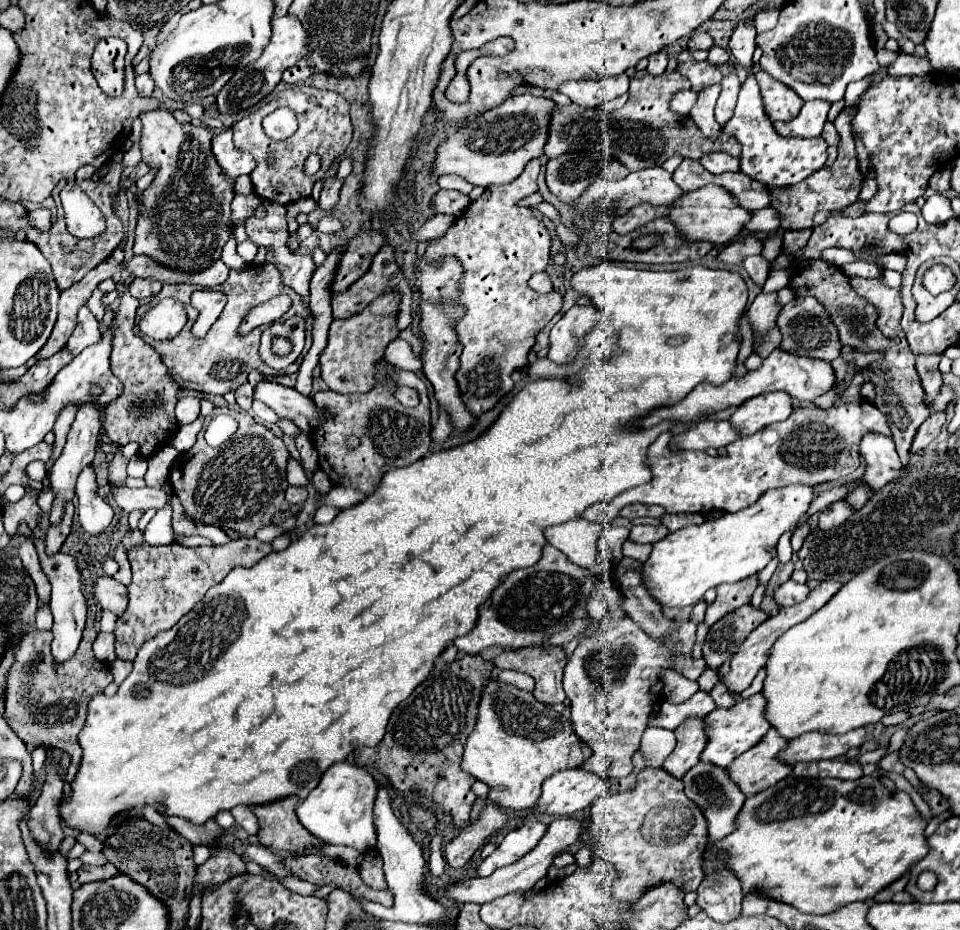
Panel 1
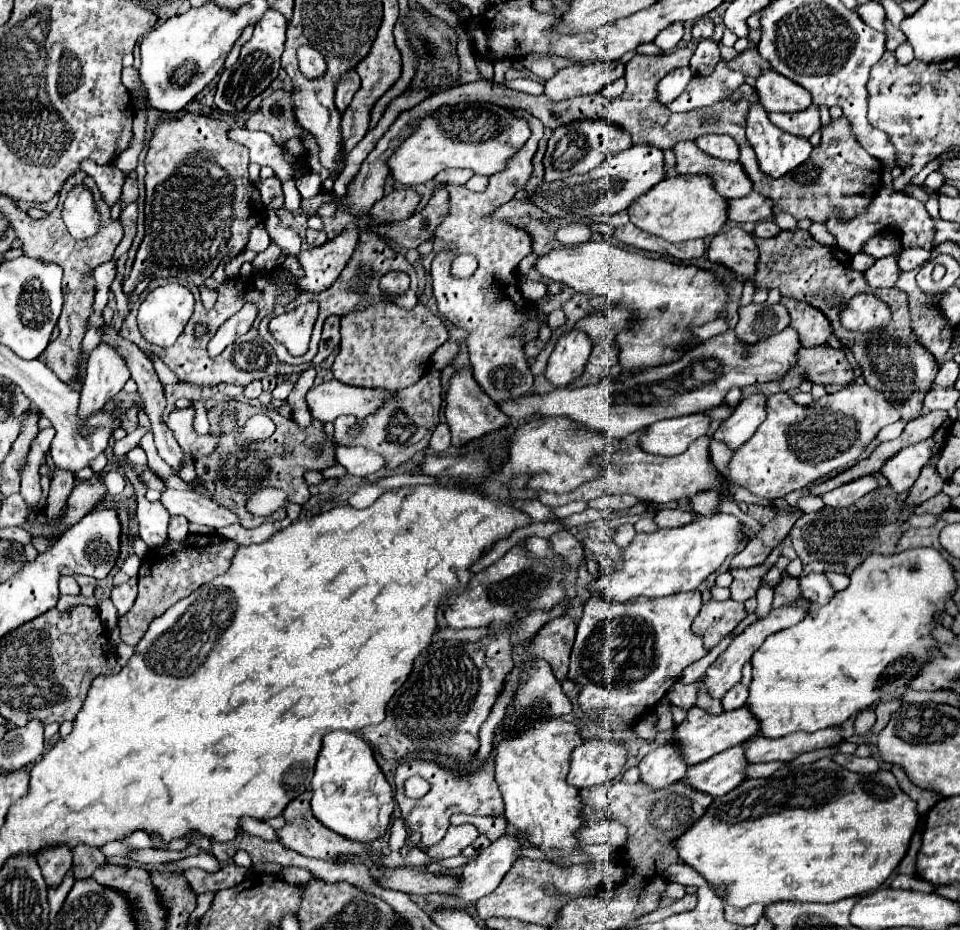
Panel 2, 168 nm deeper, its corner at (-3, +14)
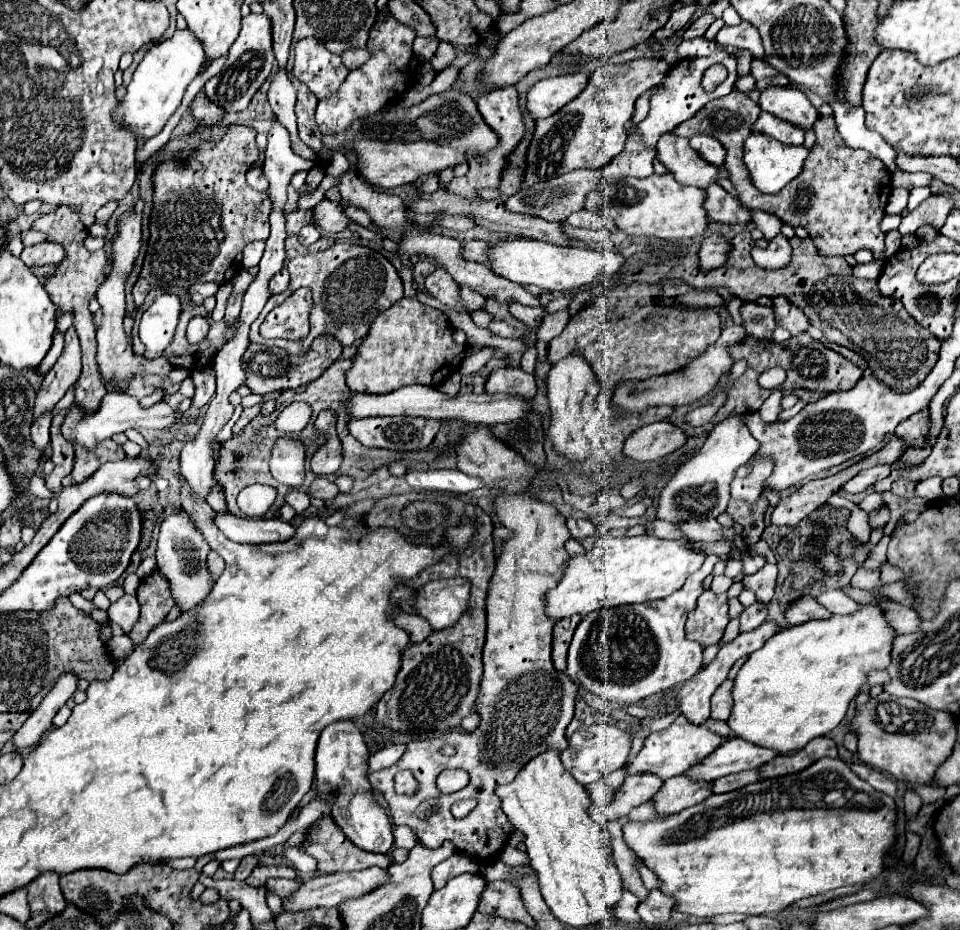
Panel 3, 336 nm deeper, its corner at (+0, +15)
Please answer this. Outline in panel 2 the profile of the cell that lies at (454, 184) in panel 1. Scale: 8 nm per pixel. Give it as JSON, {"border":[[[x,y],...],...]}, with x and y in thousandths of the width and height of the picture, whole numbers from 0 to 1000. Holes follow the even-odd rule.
{"border":[[[463,182],[460,186],[456,186],[452,190],[452,195],[456,199],[465,199],[465,197],[477,197],[477,199],[483,199],[494,186],[490,186],[488,182]]]}

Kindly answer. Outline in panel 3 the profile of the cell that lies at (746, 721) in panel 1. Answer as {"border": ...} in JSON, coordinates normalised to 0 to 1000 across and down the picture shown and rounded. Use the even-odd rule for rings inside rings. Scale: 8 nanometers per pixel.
{"border":[[[711,768],[703,772],[703,776],[695,783],[695,785],[689,785],[689,787],[680,787],[668,809],[664,811],[661,817],[655,819],[655,830],[653,832],[661,832],[661,830],[680,830],[684,832],[686,837],[695,839],[695,837],[701,837],[701,834],[707,834],[711,830],[716,830],[716,826],[720,826],[720,822],[726,822],[728,817],[736,815],[741,809],[745,809],[745,804],[749,804],[749,800],[753,800],[757,794],[736,785],[734,781],[726,781],[726,778],[720,778]]]}

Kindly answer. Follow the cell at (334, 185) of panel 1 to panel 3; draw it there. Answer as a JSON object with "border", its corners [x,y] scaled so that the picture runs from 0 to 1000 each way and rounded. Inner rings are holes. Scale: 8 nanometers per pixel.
{"border":[[[382,52],[361,54],[359,60],[357,60],[357,69],[359,69],[364,75],[370,75],[370,73],[376,73],[384,62],[386,62],[386,56],[384,56]]]}

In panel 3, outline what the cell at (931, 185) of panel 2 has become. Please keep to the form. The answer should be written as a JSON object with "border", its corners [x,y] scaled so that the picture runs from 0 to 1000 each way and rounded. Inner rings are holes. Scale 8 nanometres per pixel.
{"border":[[[931,202],[922,223],[922,229],[938,230],[945,223],[947,208],[946,203]]]}

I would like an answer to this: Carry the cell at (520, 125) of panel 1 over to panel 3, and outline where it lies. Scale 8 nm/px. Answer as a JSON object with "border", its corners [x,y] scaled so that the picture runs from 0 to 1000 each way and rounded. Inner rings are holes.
{"border":[[[474,90],[459,99],[451,101],[434,114],[418,116],[409,114],[401,123],[389,123],[376,129],[370,129],[366,140],[351,146],[336,146],[339,157],[343,159],[341,172],[345,172],[347,161],[355,153],[366,153],[361,161],[372,163],[372,185],[384,198],[393,202],[414,202],[420,198],[430,198],[434,191],[464,181],[472,181],[480,174],[489,174],[486,168],[505,168],[520,155],[516,140],[499,125],[499,116],[491,103],[480,99]]]}

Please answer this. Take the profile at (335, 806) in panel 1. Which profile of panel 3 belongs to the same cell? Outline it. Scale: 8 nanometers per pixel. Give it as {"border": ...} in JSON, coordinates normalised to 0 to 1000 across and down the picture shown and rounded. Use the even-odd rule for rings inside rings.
{"border":[[[349,776],[341,781],[330,798],[328,811],[328,841],[330,858],[345,867],[349,886],[359,899],[382,916],[403,918],[409,910],[409,895],[403,871],[397,867],[386,841],[384,841],[384,804],[378,789],[368,776]]]}

